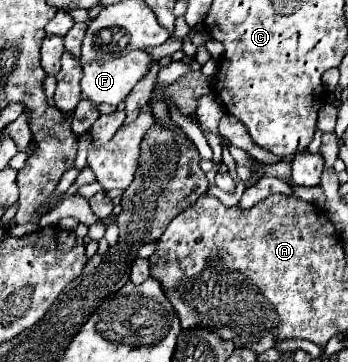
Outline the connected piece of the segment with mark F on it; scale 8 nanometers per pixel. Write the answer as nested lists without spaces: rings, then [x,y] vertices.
[[[131,51],[117,59],[95,59],[83,63],[83,77],[81,77],[81,99],[91,103],[107,103],[107,105],[119,105],[135,87],[135,83],[147,73],[149,63],[153,59],[145,51]]]

